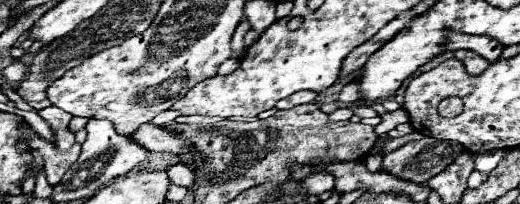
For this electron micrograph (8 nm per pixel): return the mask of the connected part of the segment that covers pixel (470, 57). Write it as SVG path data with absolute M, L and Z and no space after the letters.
M458 50L454 56L466 66L466 72L470 76L478 76L478 74L482 74L488 68L488 62L482 60L478 54L470 52L470 50Z

